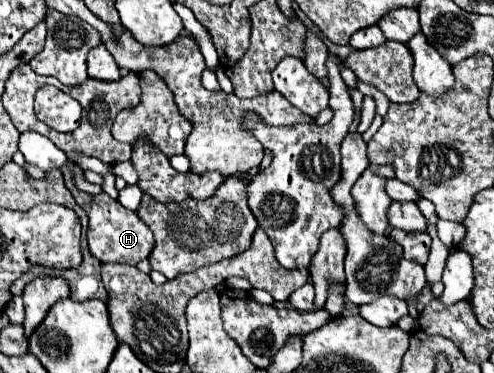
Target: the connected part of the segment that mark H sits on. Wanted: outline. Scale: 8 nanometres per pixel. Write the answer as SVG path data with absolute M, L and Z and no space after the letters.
M64 171L64 181L70 193L74 195L76 203L88 213L90 227L88 227L88 249L100 263L126 263L126 265L138 265L138 261L146 259L154 247L154 235L152 231L138 219L136 213L124 209L118 201L108 197L106 193L100 195L88 195L72 183L72 171Z

